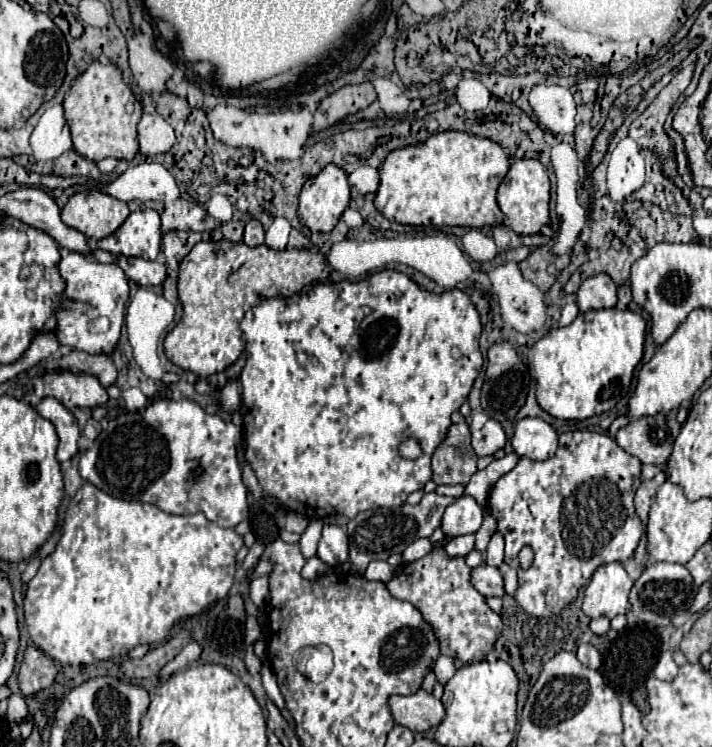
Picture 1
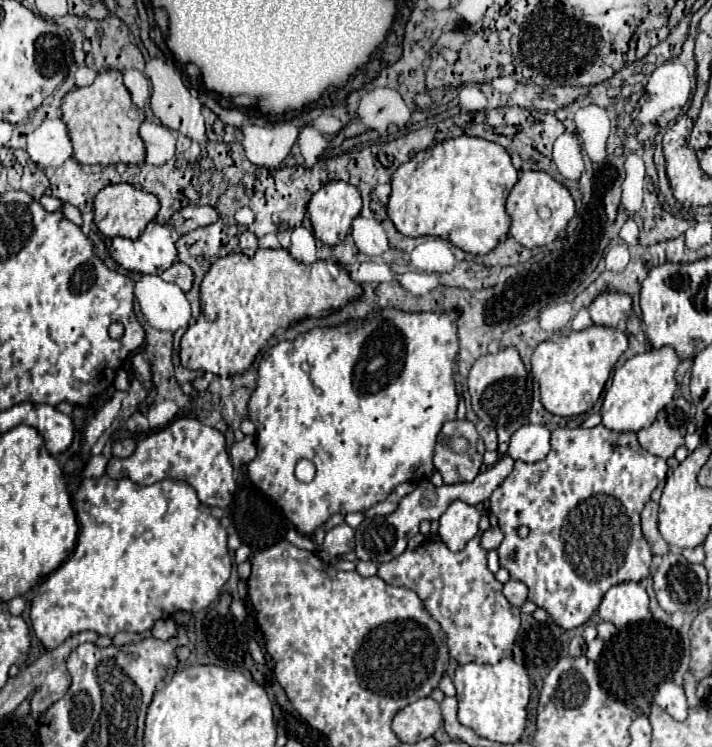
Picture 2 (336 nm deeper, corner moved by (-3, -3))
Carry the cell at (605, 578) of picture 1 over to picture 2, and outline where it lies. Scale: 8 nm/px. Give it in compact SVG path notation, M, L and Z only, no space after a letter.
M622 582L612 586L600 604L600 620L612 622L616 628L648 618L648 594L638 582Z

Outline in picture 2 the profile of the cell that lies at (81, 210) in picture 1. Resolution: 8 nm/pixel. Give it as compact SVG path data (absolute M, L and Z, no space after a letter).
M114 184L102 188L94 198L94 224L98 226L98 232L114 238L138 238L140 232L146 228L148 222L152 222L158 214L158 200L154 194L144 192L142 188L134 188L130 184Z

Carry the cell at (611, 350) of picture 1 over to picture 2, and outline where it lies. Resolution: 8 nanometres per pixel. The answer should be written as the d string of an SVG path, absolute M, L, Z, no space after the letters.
M596 324L586 330L572 332L556 342L546 340L538 344L532 354L532 376L540 384L540 398L544 408L556 416L586 414L598 402L614 364L626 352L626 348L626 332Z

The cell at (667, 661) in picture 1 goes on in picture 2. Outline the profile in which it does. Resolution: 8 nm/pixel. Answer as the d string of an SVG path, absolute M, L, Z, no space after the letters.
M666 680L658 686L654 702L676 720L684 720L684 716L688 714L688 702L686 702L684 690L682 690L682 686L674 684L672 680Z

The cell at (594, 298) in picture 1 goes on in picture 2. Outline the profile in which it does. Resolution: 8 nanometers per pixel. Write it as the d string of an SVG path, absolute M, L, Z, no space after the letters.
M602 292L594 298L588 310L594 324L618 326L632 312L632 298L624 292Z

